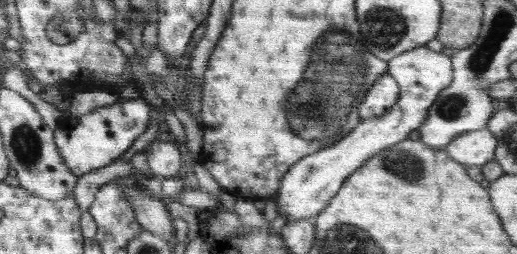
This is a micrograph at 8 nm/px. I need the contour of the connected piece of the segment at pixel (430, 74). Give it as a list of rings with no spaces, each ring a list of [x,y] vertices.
[[[425,45],[416,47],[415,51],[409,50],[407,55],[391,59],[387,74],[393,76],[401,88],[398,103],[381,118],[364,120],[361,126],[341,142],[325,147],[291,166],[282,179],[279,195],[271,200],[275,205],[275,215],[285,216],[287,222],[299,218],[315,219],[330,200],[335,198],[354,171],[359,170],[379,151],[403,142],[411,131],[421,127],[438,96],[454,82],[454,61],[451,60],[451,55],[442,53],[443,51],[432,51]]]

